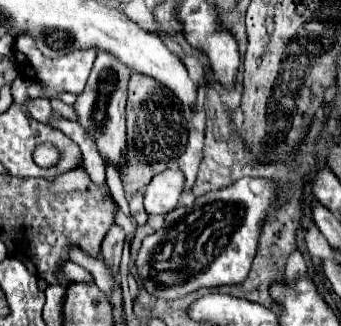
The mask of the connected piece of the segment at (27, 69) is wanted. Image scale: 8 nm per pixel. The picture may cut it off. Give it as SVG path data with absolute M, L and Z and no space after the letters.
M26 33L18 35L16 37L16 53L18 53L18 65L20 65L20 71L30 79L30 81L36 81L40 83L42 91L44 91L44 97L46 99L54 99L58 97L60 91L80 91L84 89L86 85L86 79L90 75L90 69L92 69L92 63L94 63L94 57L96 57L96 49L79 49L74 50L72 53L66 53L64 57L60 59L46 59L38 47L34 45L34 39Z

